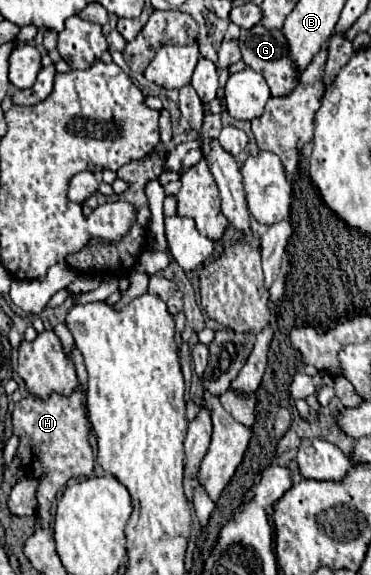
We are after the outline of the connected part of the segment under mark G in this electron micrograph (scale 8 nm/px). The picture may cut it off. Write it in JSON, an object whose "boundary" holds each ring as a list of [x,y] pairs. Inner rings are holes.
{"boundary":[[[256,24],[250,30],[242,30],[238,40],[242,44],[242,60],[254,72],[258,72],[266,78],[274,98],[284,98],[284,96],[294,92],[294,88],[300,82],[300,70],[296,68],[294,60],[290,58],[290,48],[288,48],[288,42],[286,42],[282,30],[268,30],[262,24]]]}

